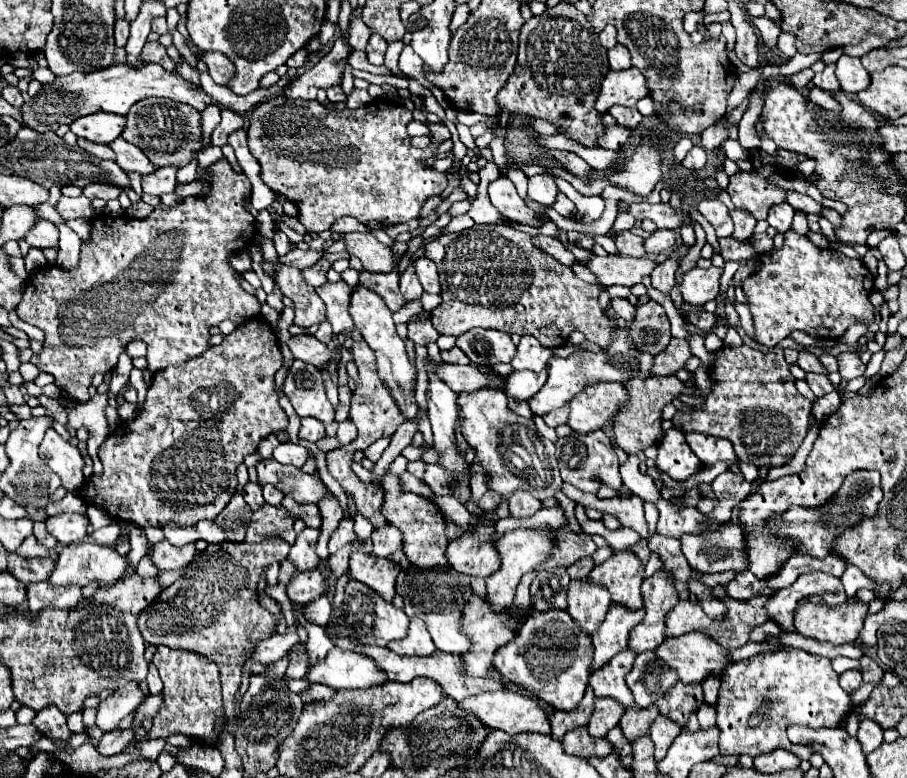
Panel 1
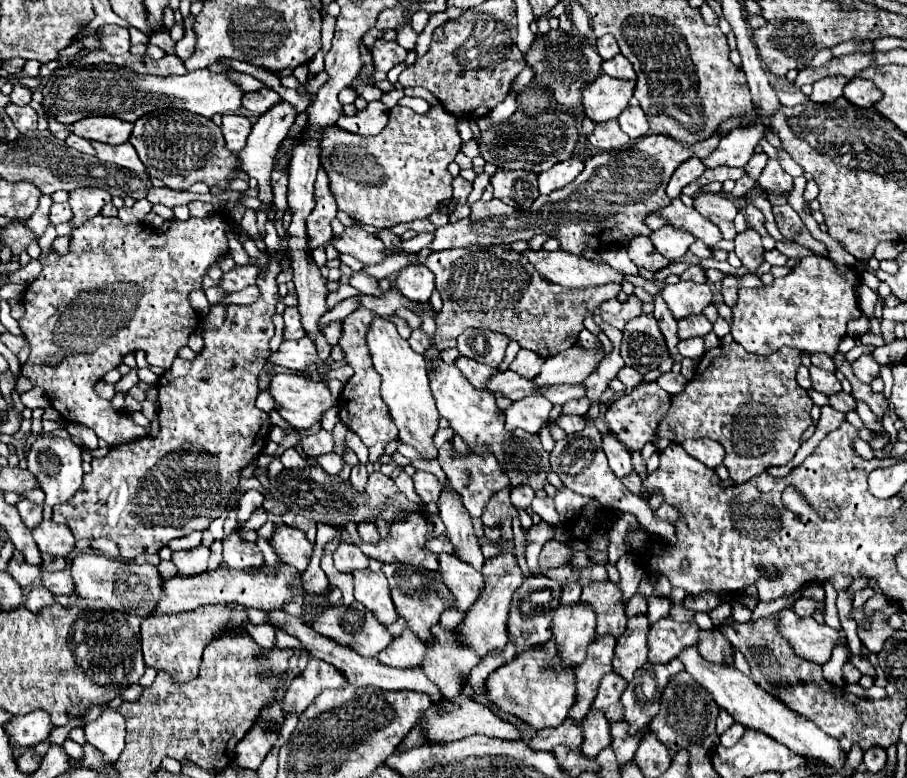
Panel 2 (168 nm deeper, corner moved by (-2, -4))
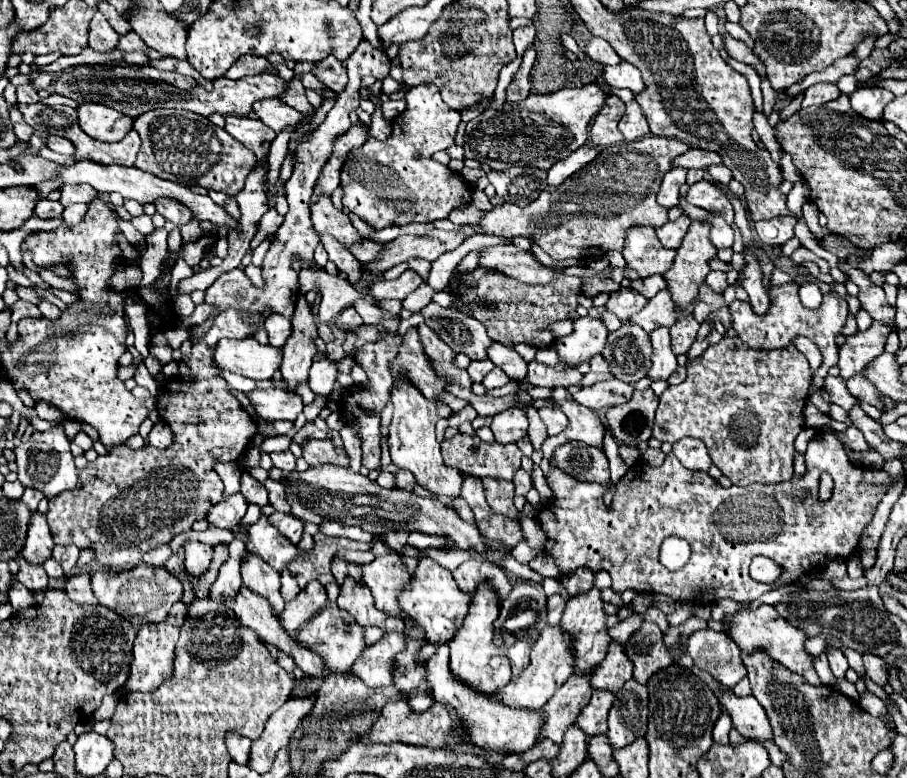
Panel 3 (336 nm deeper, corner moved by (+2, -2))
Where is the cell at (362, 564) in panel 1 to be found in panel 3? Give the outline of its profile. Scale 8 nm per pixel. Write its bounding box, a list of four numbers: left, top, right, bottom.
[336,577,406,633]

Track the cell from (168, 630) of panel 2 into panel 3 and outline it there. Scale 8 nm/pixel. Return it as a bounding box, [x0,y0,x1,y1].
[126,603,186,691]

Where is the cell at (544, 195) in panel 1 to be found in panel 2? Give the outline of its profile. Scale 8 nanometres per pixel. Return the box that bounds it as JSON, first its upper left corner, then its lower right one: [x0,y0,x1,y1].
[538,157,584,195]

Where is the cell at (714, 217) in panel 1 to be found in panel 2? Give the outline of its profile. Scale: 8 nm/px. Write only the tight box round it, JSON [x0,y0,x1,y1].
[694,191,738,239]

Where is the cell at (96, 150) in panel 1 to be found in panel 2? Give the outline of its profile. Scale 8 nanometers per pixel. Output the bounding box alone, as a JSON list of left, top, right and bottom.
[64,133,94,155]

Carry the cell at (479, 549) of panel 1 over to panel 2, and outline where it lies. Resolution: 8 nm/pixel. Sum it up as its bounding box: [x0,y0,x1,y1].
[438,553,484,611]

